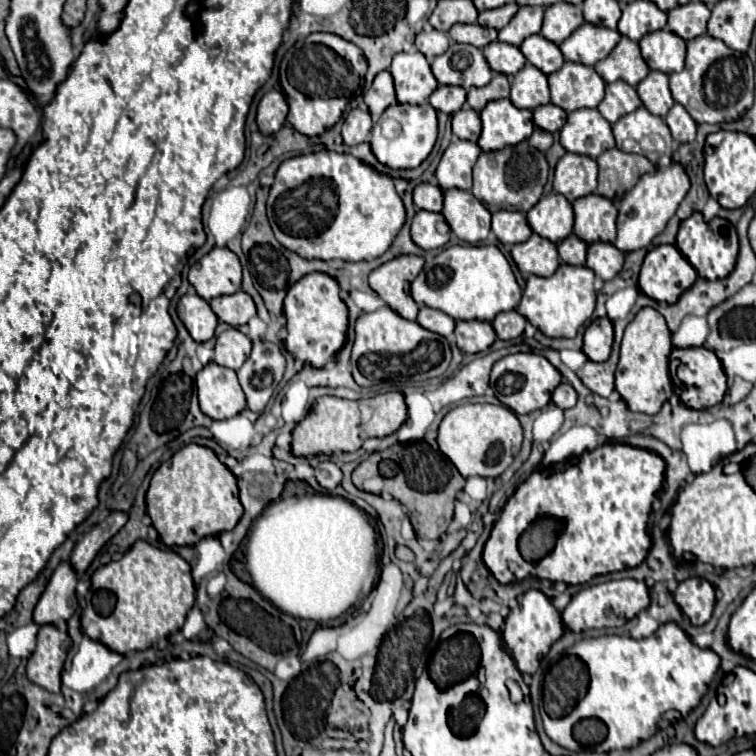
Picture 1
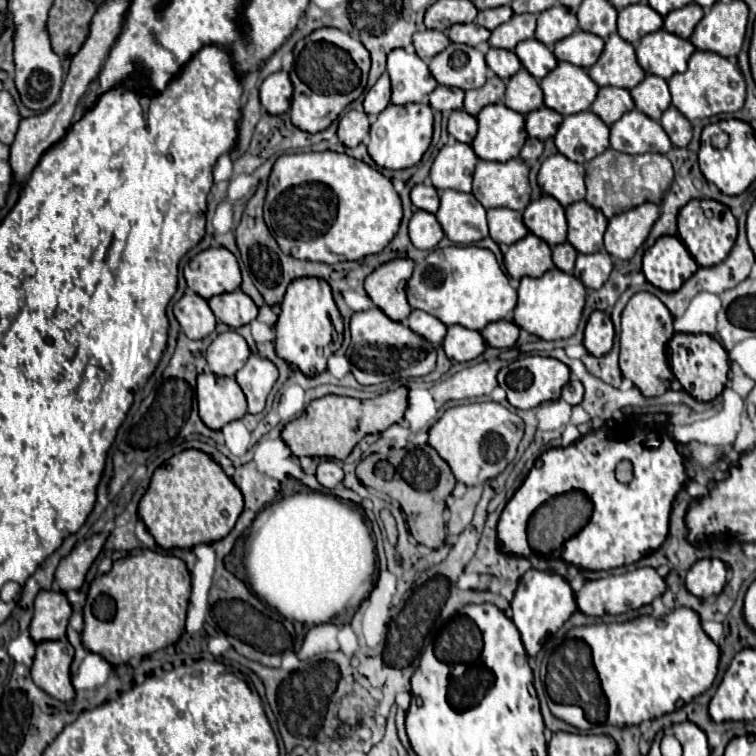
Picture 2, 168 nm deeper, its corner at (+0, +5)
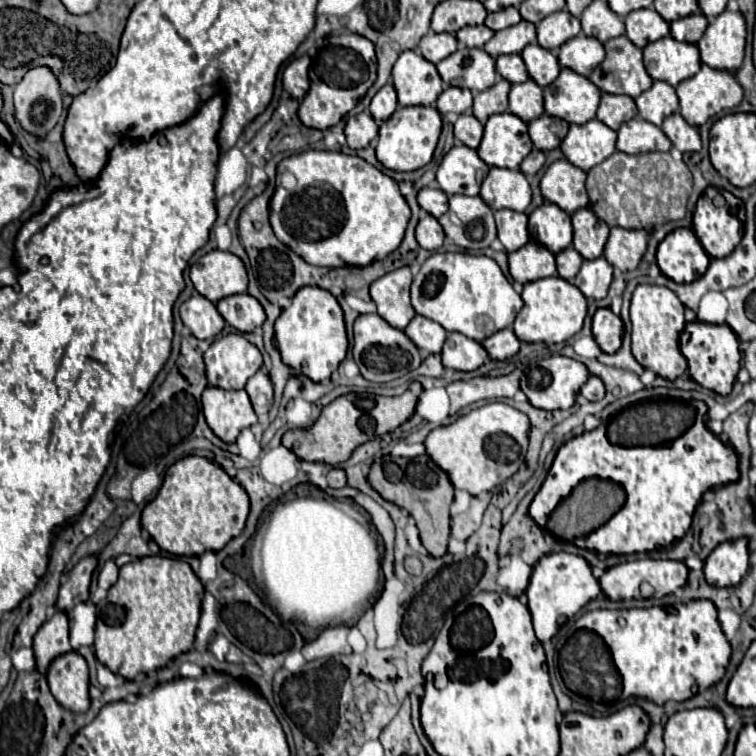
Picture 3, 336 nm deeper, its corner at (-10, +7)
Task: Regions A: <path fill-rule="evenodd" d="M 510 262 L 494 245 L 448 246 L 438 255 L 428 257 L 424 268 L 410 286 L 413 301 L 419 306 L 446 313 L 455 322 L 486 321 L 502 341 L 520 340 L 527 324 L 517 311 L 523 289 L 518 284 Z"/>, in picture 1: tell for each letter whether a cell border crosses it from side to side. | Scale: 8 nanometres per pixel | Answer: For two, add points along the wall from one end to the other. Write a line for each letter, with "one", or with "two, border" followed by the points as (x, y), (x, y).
A: two, border (516, 310), (502, 311), (490, 321)

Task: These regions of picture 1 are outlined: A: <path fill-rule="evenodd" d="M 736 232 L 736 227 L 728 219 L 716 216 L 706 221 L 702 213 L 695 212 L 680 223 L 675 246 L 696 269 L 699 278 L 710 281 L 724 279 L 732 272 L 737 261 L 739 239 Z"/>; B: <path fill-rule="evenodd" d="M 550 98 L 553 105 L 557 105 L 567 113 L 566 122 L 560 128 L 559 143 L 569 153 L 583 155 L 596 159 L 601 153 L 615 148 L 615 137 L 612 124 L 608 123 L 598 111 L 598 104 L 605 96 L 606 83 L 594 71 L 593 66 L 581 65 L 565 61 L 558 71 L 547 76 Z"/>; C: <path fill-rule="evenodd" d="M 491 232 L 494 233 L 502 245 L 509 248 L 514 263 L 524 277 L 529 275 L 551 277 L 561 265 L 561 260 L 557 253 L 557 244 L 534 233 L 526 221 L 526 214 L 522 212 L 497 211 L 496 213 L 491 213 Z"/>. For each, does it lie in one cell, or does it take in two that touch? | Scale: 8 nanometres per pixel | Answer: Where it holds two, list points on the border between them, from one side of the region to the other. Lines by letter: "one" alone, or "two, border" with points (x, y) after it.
A: one
B: two, border (596, 108), (577, 108), (567, 114)
C: two, border (532, 231), (526, 240), (508, 247)

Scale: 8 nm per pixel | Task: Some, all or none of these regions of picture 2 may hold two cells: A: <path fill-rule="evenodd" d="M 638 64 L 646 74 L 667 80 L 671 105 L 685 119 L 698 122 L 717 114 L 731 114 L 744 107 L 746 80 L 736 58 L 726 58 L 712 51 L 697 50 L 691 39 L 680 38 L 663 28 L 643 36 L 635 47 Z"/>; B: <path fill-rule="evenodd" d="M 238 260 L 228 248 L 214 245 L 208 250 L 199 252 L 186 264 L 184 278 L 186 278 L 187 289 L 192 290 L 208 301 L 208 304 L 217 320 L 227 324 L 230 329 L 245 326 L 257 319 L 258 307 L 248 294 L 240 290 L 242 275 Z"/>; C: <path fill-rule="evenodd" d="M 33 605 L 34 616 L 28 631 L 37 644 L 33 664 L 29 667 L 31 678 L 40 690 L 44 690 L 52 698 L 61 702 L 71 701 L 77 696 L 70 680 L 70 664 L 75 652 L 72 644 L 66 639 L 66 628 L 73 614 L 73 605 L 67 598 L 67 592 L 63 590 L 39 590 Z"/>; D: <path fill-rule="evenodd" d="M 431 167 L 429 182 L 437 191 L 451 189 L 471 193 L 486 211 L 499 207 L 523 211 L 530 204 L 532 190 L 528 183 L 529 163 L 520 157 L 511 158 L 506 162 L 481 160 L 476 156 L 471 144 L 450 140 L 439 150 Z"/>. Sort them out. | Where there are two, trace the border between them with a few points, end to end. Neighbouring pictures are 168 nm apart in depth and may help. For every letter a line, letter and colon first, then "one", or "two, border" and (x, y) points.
A: two, border (696, 49), (688, 58), (686, 69), (674, 73), (667, 80)
B: two, border (239, 289), (218, 293), (206, 300)
C: two, border (65, 637), (60, 639), (44, 639), (36, 642)
D: two, border (479, 159), (472, 172), (471, 192)

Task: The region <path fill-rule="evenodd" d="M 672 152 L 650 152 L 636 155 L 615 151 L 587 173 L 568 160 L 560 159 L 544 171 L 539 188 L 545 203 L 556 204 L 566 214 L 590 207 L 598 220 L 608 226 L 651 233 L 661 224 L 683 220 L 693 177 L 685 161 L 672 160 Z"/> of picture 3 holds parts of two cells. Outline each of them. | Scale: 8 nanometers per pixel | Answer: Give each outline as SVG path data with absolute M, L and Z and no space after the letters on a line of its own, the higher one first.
M615 151L587 172L586 193L590 210L608 226L651 233L661 224L683 220L693 177L685 161L672 160L672 152L650 152L636 155Z
M560 159L550 164L543 173L539 188L545 203L556 204L568 215L589 207L585 188L587 173L584 170L576 168L568 160Z

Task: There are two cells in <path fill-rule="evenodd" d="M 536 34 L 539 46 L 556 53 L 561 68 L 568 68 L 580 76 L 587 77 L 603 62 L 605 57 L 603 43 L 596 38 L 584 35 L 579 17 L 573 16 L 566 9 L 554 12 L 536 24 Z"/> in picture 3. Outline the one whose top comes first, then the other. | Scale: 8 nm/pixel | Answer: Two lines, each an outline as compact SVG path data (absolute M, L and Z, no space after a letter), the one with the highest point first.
M566 9L554 12L536 24L537 43L552 53L581 33L579 17L573 16Z
M581 33L562 44L556 55L561 68L568 68L580 76L587 77L603 62L605 49L603 43L596 38Z

